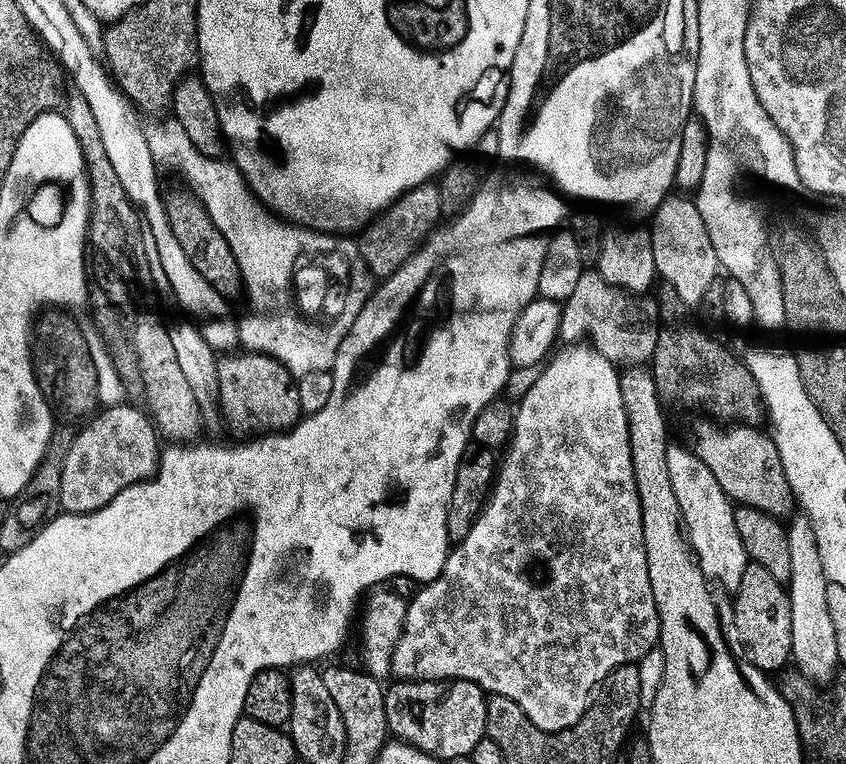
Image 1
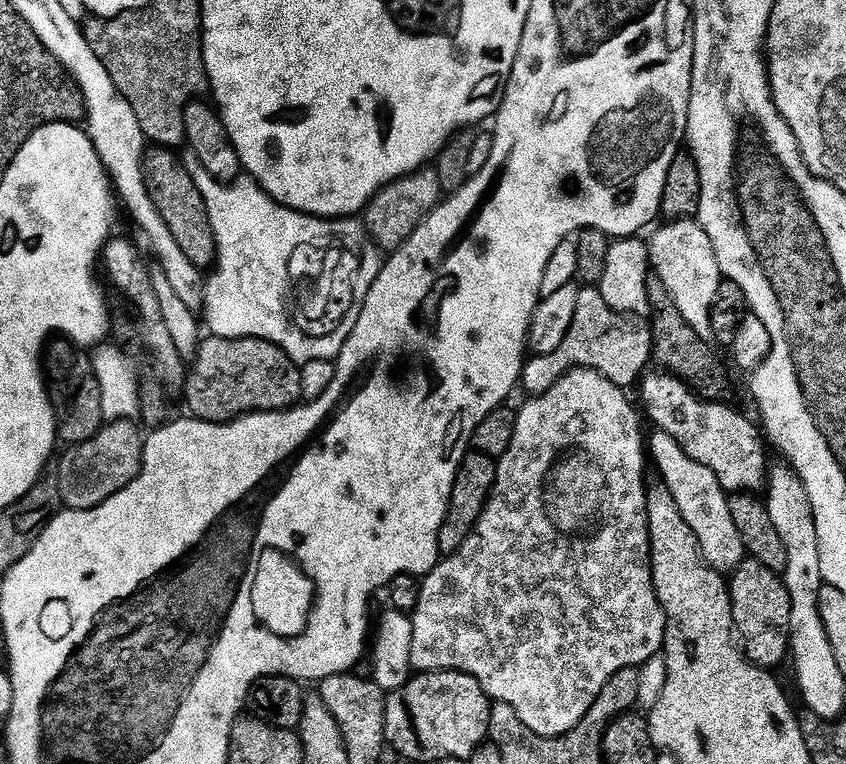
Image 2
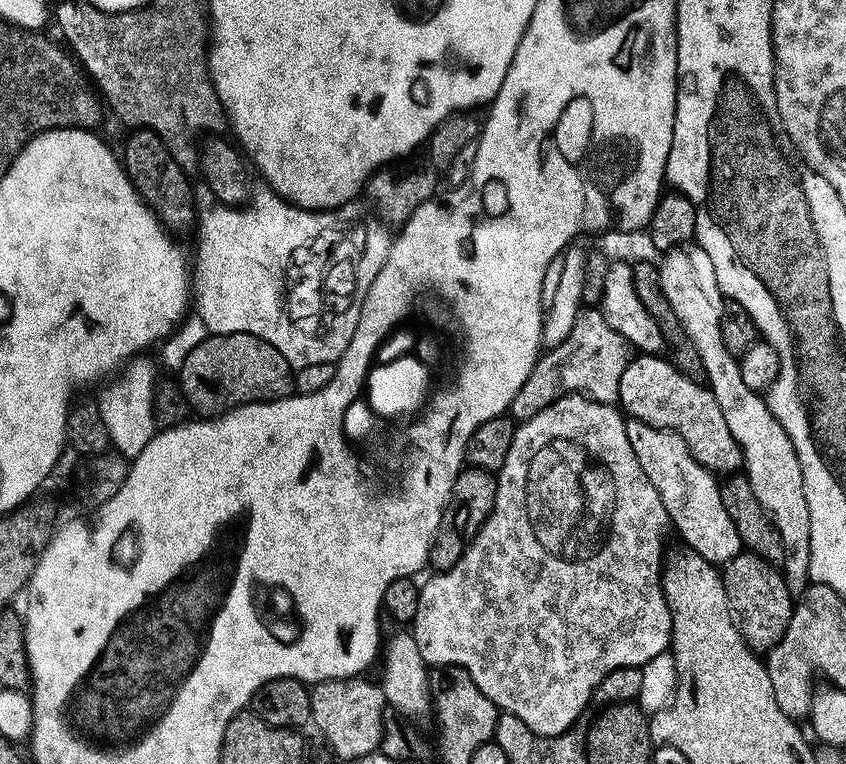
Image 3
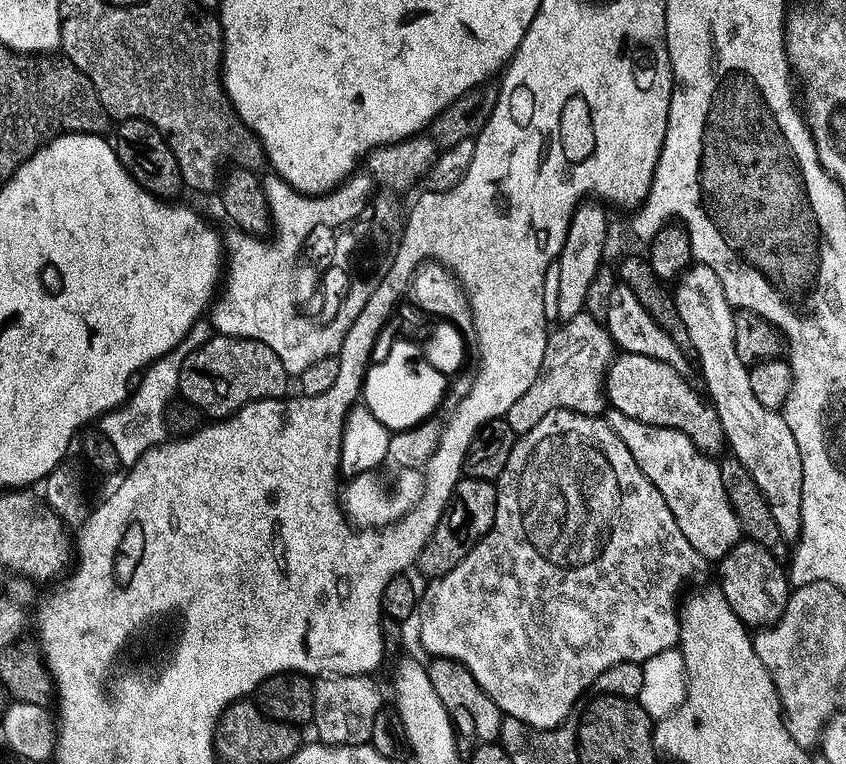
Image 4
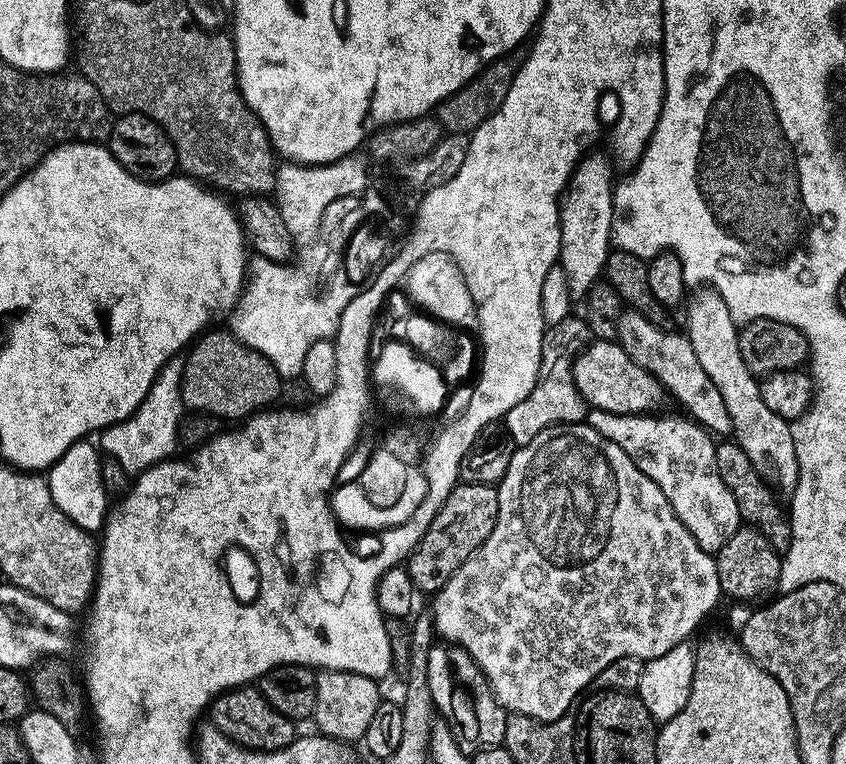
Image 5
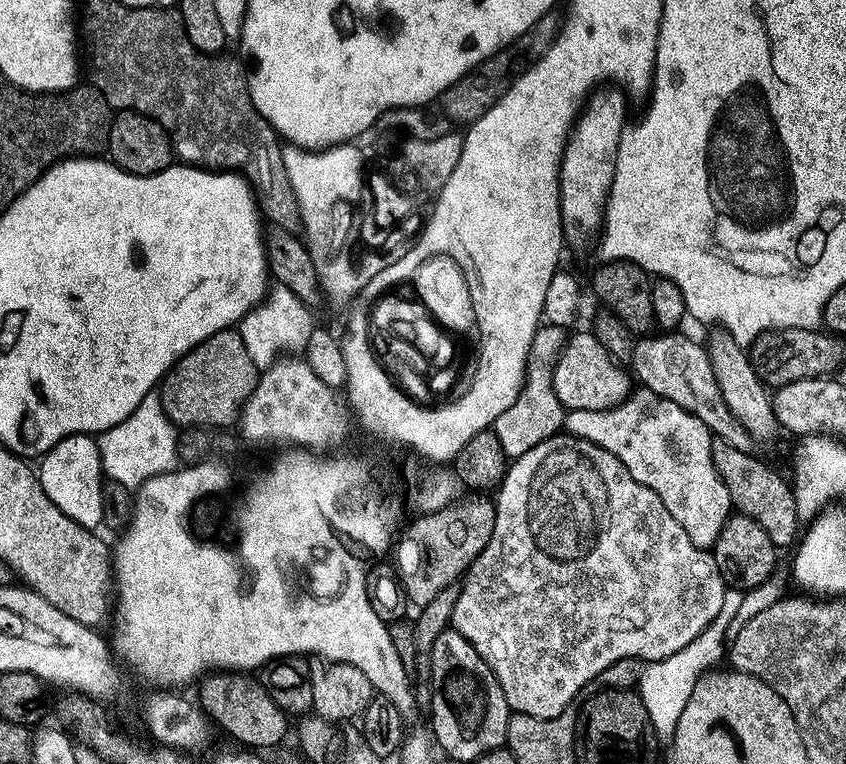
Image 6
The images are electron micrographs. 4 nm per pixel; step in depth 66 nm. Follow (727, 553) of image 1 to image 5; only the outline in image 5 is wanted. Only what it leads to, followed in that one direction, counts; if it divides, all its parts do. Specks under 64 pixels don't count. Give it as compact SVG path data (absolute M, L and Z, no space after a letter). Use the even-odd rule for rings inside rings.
M589 411L586 422L598 434L602 434L610 442L622 446L626 454L666 494L666 502L674 510L674 514L690 530L694 542L702 546L704 552L717 553L730 542L730 538L742 526L738 502L734 502L734 494L726 490L726 482L722 482L722 474L718 474L718 462L716 461L717 441L710 435L708 429L701 427L695 420L687 415L660 416L661 414L626 415L606 412Z

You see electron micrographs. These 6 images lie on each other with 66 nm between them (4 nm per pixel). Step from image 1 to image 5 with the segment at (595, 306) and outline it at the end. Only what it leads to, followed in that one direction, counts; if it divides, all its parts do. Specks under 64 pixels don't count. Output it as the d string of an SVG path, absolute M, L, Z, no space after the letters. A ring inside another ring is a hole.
M571 314L545 331L539 378L536 379L534 389L522 402L512 406L502 418L502 423L515 445L529 444L542 430L555 424L583 423L587 419L590 410L576 384L572 382L572 366L576 357L588 346L592 335L587 321L576 316Z

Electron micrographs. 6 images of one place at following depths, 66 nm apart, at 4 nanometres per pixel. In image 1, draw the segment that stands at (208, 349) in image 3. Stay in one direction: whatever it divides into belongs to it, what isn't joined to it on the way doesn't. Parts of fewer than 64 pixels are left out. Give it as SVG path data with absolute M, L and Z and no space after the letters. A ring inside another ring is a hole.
M252 352L245 358L244 364L236 354L224 354L216 361L216 374L220 387L218 405L223 419L229 420L236 428L251 433L256 430L287 430L301 419L302 413L298 401L298 390L290 379L290 373L283 364L264 355Z

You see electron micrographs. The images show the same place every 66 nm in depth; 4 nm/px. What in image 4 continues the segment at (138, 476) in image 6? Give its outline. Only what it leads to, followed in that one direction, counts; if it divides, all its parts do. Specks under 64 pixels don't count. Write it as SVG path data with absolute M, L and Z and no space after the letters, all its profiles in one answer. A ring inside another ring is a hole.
M211 319L196 320L194 326L190 326L186 338L182 338L182 342L174 346L174 350L170 350L164 356L159 356L154 363L149 364L143 372L139 373L128 399L119 408L113 408L111 412L106 412L99 417L98 431L108 439L110 446L114 446L114 454L118 454L121 465L136 464L138 458L146 454L146 450L150 450L155 444L164 443L166 439L164 415L177 395L182 362L186 362L186 358L194 354L194 350L198 350L198 346L202 346L213 335Z

